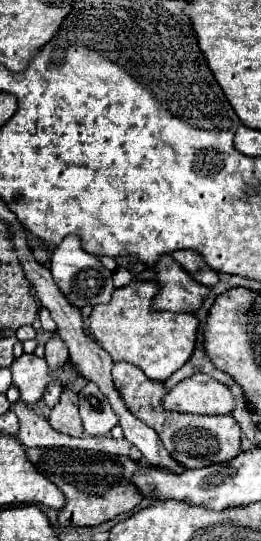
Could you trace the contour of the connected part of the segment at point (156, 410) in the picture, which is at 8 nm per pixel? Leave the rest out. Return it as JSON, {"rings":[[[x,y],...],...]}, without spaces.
{"rings":[[[116,362],[112,368],[112,380],[118,388],[120,396],[124,398],[128,410],[154,428],[164,444],[164,448],[170,452],[170,456],[182,464],[184,468],[204,468],[218,462],[228,462],[240,454],[240,426],[238,422],[228,416],[198,416],[198,414],[176,414],[160,408],[162,396],[168,392],[162,382],[152,382],[146,378],[146,374],[128,364],[128,362]]]}

